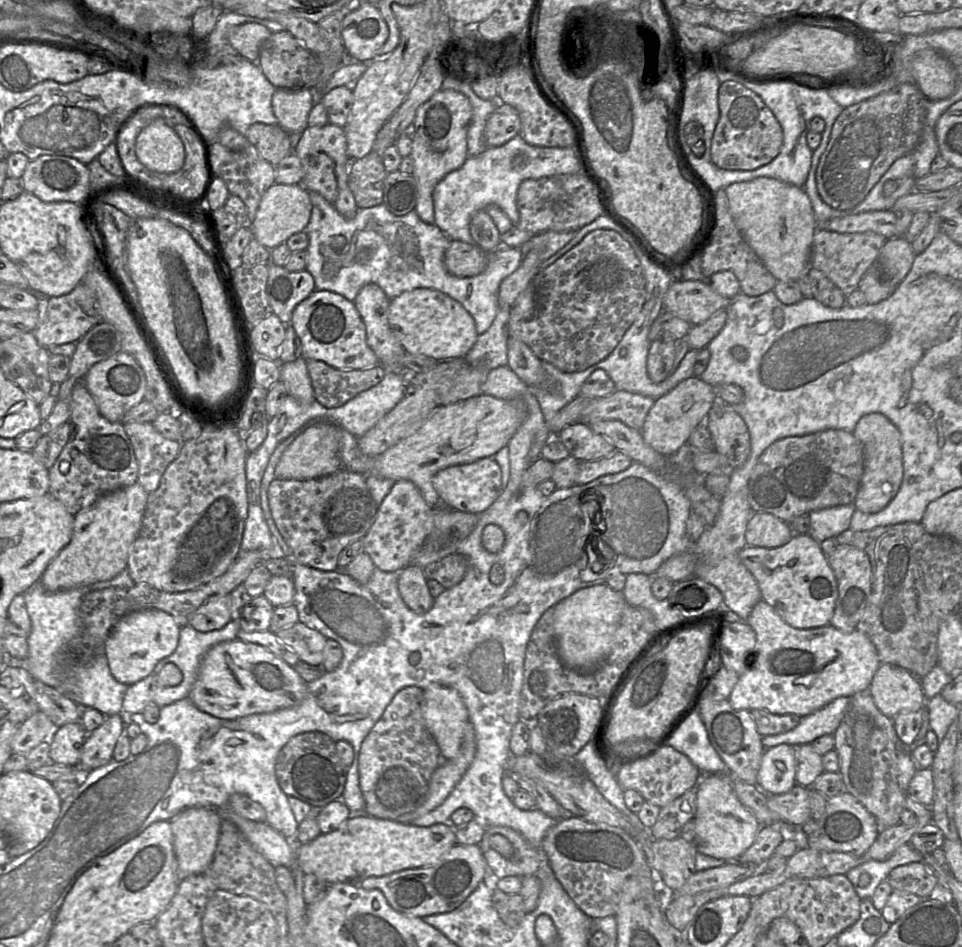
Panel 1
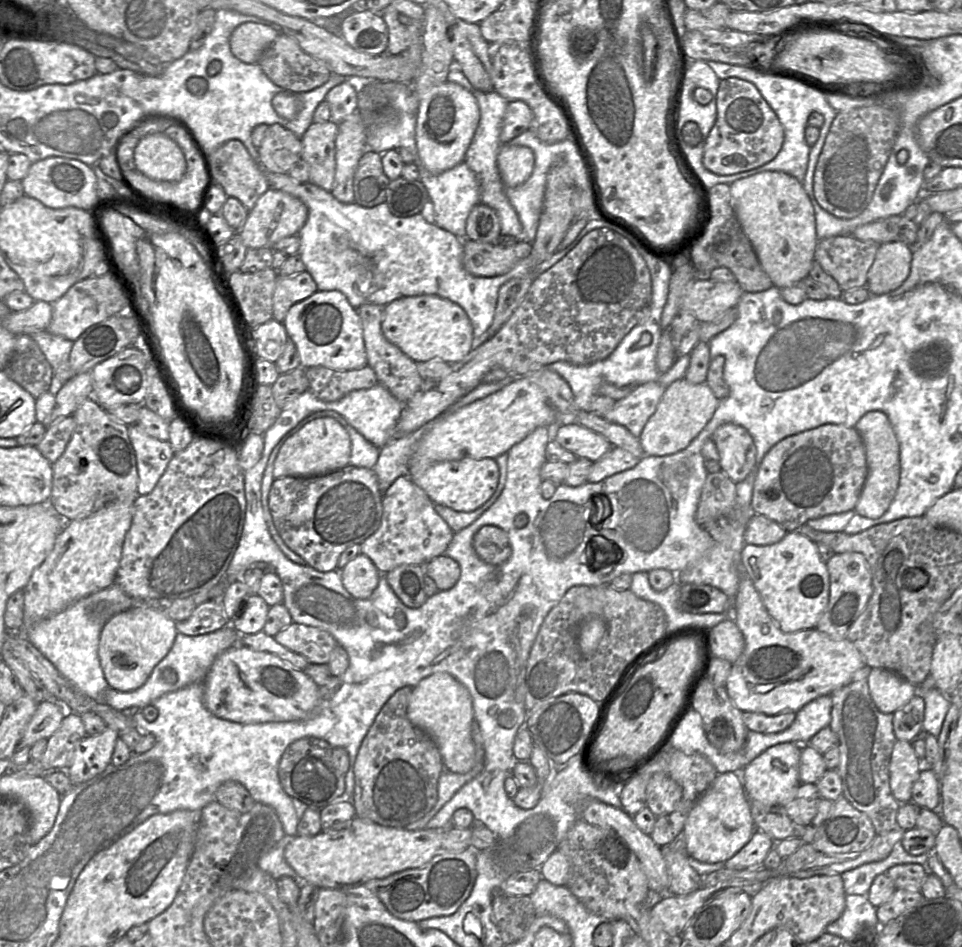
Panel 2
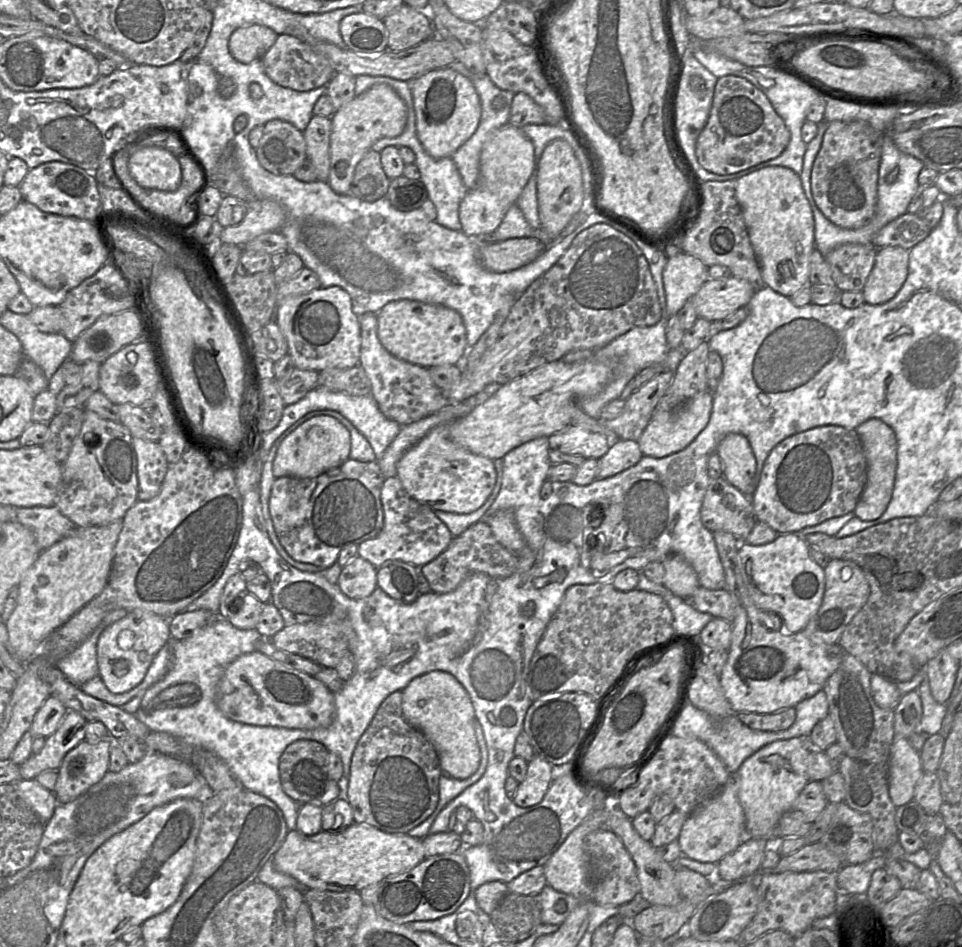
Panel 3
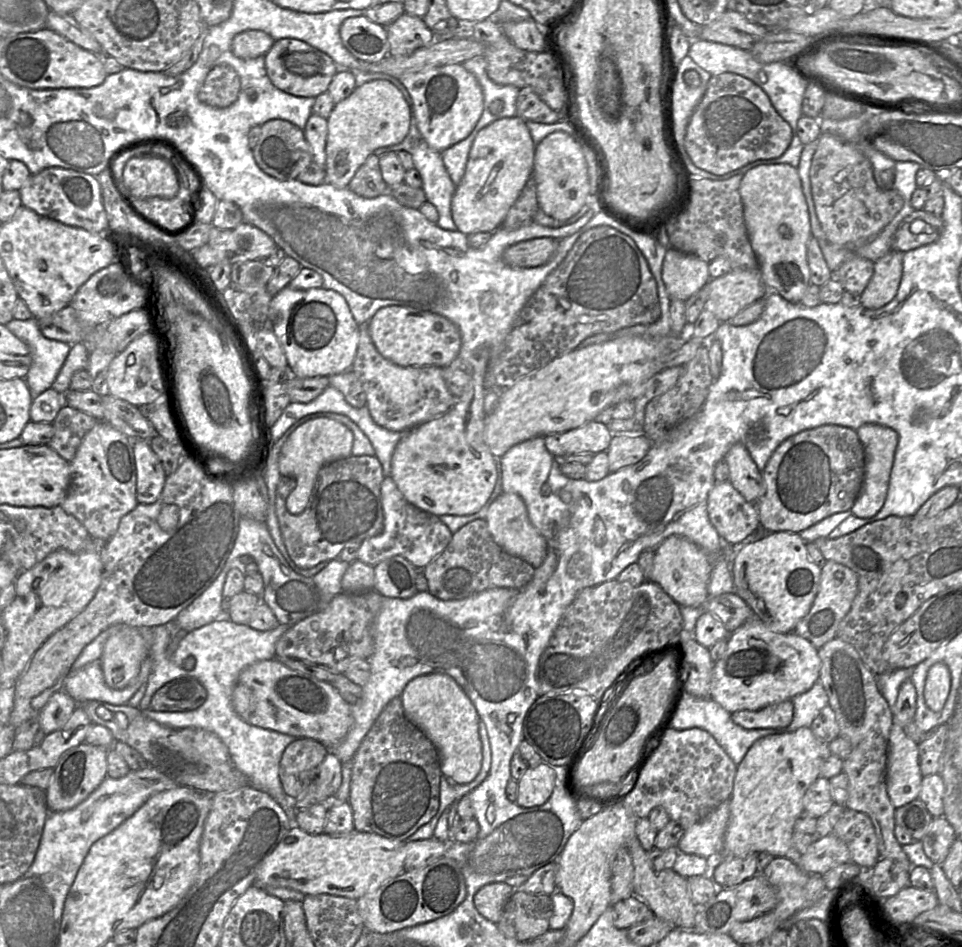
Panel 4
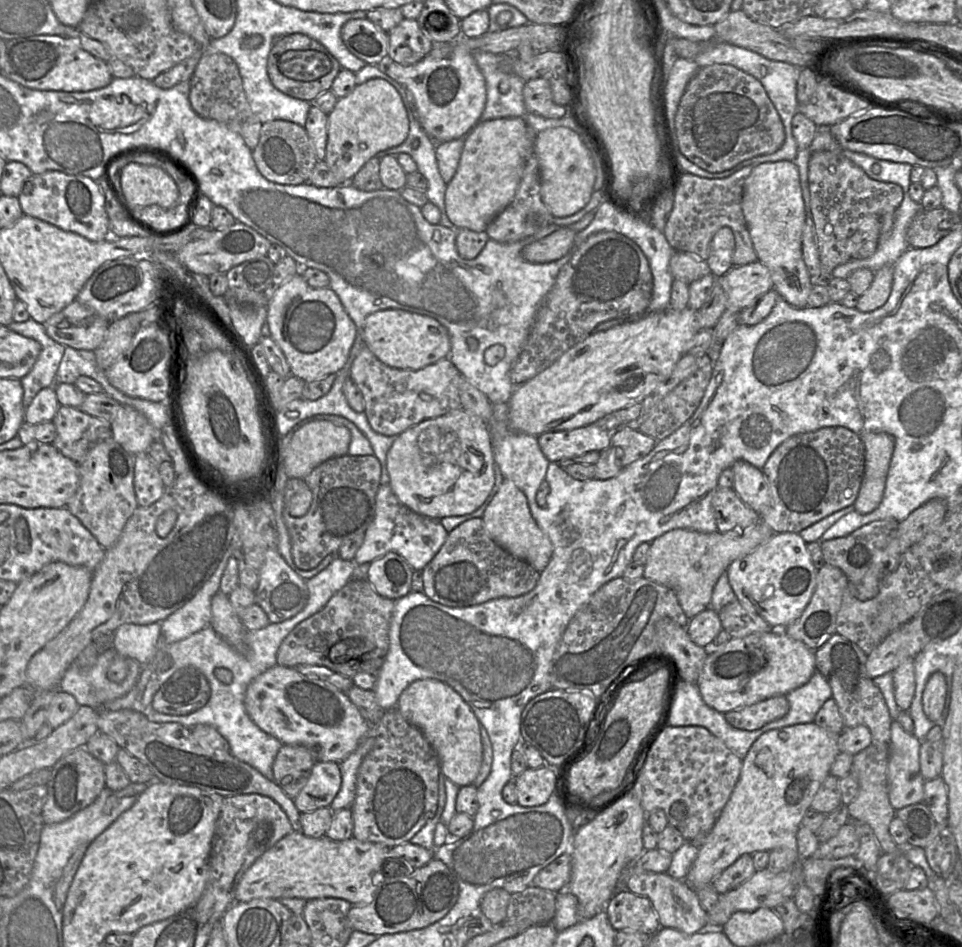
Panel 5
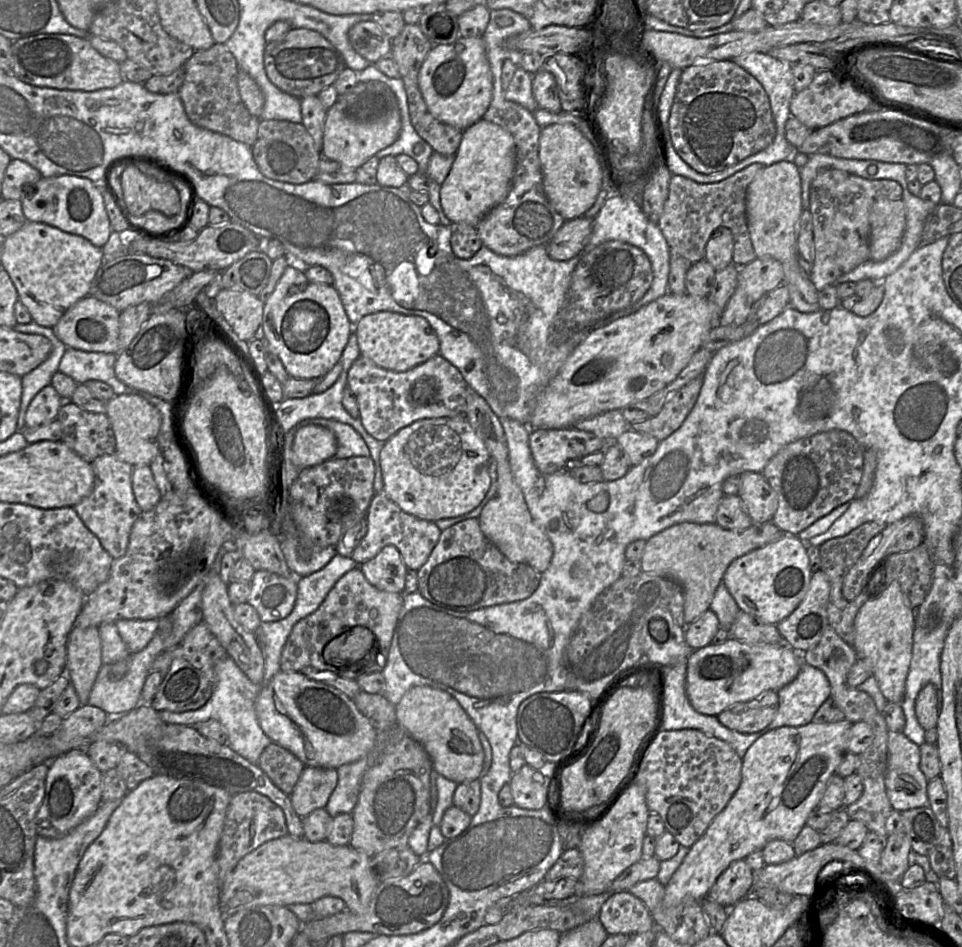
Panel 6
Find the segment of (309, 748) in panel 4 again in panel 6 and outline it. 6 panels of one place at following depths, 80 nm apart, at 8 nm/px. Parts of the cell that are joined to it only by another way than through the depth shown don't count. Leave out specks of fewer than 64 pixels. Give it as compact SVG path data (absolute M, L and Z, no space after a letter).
M272 742L260 755L258 767L290 796L306 766L291 752Z

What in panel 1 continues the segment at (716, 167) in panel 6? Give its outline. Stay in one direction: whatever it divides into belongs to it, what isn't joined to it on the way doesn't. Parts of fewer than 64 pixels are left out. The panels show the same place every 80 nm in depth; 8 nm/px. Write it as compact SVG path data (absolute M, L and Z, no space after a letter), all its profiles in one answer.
M729 80L720 85L720 118L711 141L711 160L720 169L750 171L767 165L780 153L781 125L763 100L743 84Z

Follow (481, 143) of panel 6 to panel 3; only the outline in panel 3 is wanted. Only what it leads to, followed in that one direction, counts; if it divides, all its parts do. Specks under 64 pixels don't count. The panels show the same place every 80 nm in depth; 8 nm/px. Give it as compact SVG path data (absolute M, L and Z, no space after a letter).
M510 123L491 133L480 157L480 172L477 185L468 190L459 208L462 232L476 237L495 232L507 211L516 202L535 171L535 149L529 138Z

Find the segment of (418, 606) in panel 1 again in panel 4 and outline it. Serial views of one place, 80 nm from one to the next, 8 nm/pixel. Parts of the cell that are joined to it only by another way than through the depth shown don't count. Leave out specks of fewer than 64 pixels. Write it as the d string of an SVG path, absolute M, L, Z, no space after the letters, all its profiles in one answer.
M402 556L388 558L374 566L374 590L382 596L407 599L416 594L418 571Z

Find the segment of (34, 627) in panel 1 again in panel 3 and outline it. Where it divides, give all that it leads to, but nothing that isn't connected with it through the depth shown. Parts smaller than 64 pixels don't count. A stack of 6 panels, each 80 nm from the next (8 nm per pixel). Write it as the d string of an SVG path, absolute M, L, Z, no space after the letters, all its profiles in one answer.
M124 609L110 611L86 640L57 661L56 666L69 681L81 686L99 675L97 661L99 637L106 627L127 614Z

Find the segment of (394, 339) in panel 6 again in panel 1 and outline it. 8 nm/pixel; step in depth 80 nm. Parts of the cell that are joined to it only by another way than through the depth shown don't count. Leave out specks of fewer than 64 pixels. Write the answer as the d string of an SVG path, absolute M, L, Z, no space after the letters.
M417 288L390 299L389 325L405 352L438 361L463 358L478 339L472 315L461 303L431 288Z

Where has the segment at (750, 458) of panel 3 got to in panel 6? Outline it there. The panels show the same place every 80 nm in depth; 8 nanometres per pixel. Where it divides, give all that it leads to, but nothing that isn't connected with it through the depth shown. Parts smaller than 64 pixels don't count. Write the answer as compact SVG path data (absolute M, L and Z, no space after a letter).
M745 472L739 477L741 483L738 496L753 523L772 522L778 507L778 497L763 473Z

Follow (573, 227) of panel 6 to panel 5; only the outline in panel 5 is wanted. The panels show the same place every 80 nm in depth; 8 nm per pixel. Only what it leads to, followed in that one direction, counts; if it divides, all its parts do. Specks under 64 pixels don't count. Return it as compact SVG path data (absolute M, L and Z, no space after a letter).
M568 226L542 239L536 240L522 250L522 257L530 263L548 263L565 256L574 246L576 232Z

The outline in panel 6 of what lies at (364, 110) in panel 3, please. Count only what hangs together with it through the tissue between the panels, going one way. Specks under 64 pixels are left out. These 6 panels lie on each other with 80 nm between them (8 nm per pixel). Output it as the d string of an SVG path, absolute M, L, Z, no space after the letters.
M394 95L394 105L367 120L348 116L337 102L328 109L324 123L322 156L356 170L382 149L392 145L401 131L401 114Z

